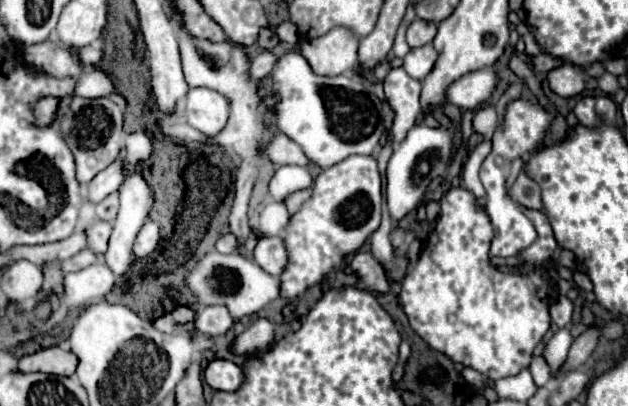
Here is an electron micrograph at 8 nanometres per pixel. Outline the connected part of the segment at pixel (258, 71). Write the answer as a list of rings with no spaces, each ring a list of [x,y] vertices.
[[[261,52],[261,54],[257,54],[257,56],[251,60],[251,66],[249,66],[249,76],[251,76],[251,80],[263,80],[263,78],[271,72],[275,60],[277,60],[277,56],[271,54],[271,52]]]

